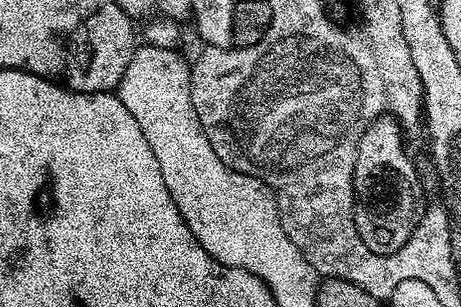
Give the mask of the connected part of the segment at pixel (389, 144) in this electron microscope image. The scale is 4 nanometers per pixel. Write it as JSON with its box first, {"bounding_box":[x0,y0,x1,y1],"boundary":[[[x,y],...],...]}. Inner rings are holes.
{"bounding_box":[353,114,421,256],"boundary":[[[385,114],[362,131],[353,170],[353,217],[357,232],[372,252],[391,256],[401,251],[421,221],[421,180],[411,157],[405,153],[403,129]]]}

